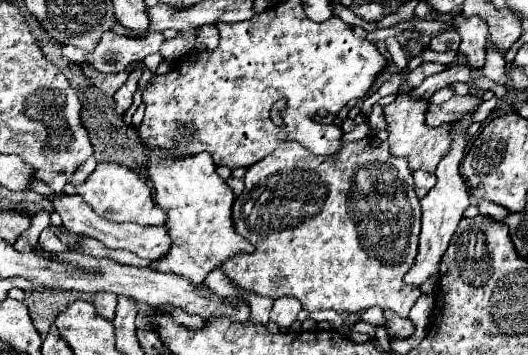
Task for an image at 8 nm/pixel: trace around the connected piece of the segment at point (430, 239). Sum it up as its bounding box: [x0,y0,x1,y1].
[405,121,469,287]

